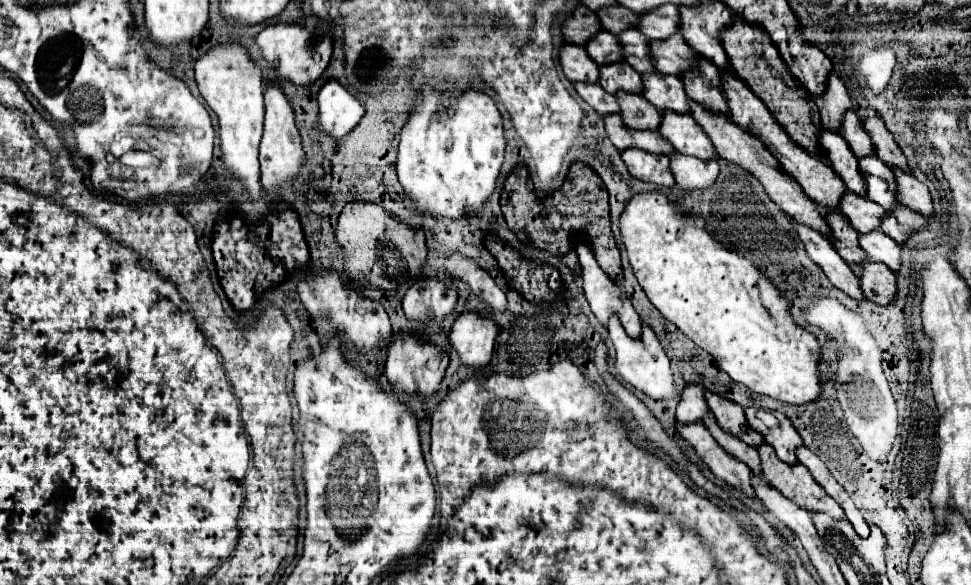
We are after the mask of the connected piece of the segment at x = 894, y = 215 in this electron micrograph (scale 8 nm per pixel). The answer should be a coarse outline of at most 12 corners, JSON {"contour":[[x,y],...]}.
{"contour":[[902,203],[880,221],[880,229],[898,243],[926,227],[924,217]]}

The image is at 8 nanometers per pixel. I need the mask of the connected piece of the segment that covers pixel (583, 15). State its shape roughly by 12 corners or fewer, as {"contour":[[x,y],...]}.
{"contour":[[580,5],[564,23],[564,39],[586,45],[602,31],[594,11]]}

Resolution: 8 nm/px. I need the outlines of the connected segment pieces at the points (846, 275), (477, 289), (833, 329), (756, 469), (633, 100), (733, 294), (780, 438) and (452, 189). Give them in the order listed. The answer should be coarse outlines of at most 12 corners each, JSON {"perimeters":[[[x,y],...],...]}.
{"perimeters":[[[794,223],[808,257],[830,283],[862,299],[856,273],[822,233]],[[446,259],[452,279],[464,281],[482,303],[506,311],[504,291],[472,259]],[[810,295],[802,317],[838,341],[846,425],[884,461],[898,415],[858,311]],[[712,413],[706,429],[728,455],[746,463],[754,475],[762,475],[754,447],[724,433]],[[616,95],[630,129],[658,131],[662,113],[642,95]],[[662,193],[620,217],[652,305],[734,381],[820,395],[820,345]],[[756,407],[746,411],[748,425],[774,447],[784,463],[798,463],[794,451],[802,445],[794,425],[782,413],[778,429],[756,417]],[[424,87],[400,135],[412,209],[484,209],[504,161],[498,107]]]}

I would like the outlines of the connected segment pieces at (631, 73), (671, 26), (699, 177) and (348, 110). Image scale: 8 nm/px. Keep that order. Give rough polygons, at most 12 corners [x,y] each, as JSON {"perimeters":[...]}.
{"perimeters":[[[626,61],[600,69],[608,93],[642,93],[642,77]],[[664,5],[644,15],[638,27],[648,39],[680,31],[680,9]],[[672,155],[680,189],[708,189],[718,179],[718,161]],[[338,81],[318,93],[316,129],[336,141],[364,107]]]}

